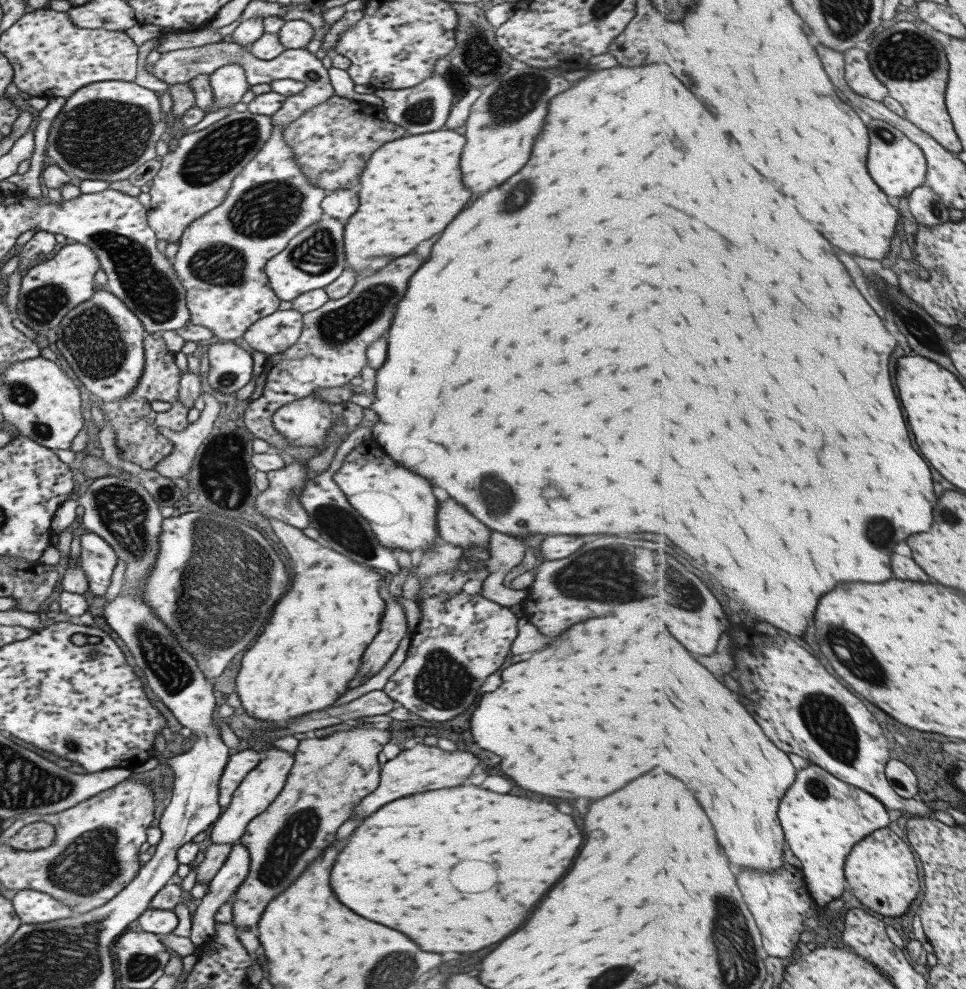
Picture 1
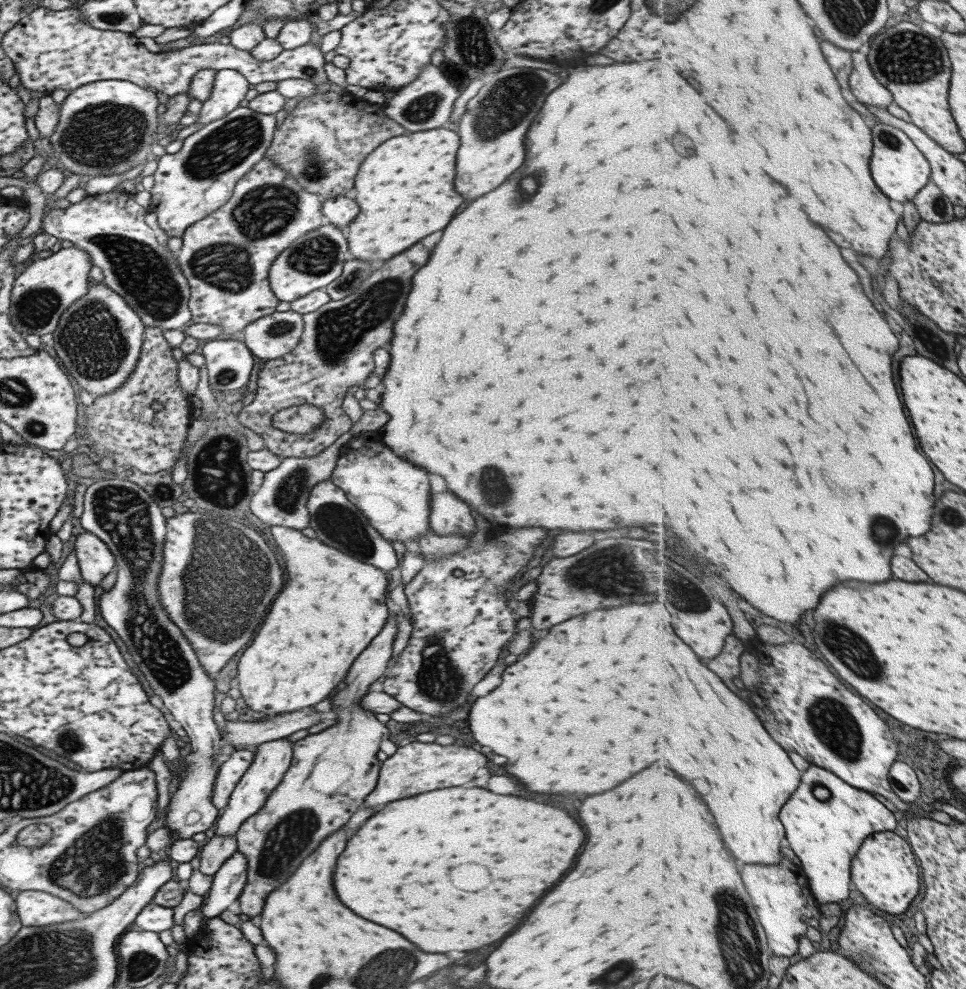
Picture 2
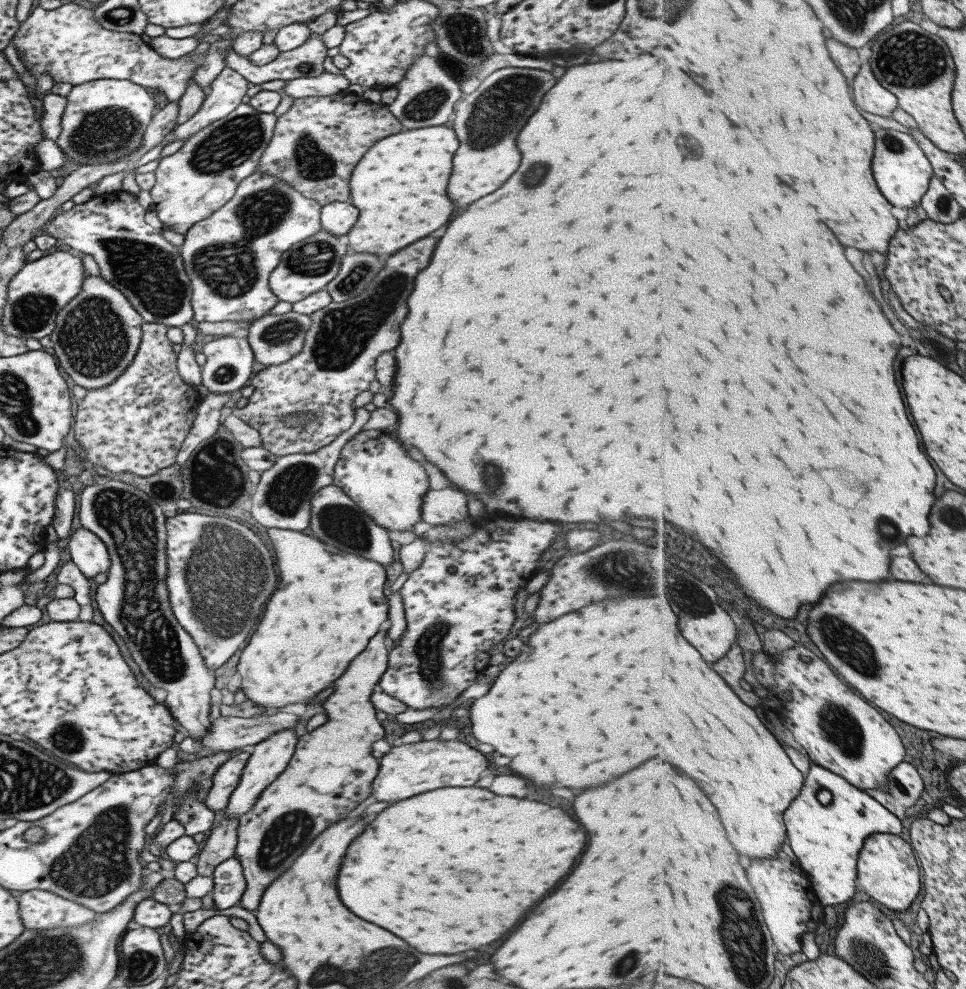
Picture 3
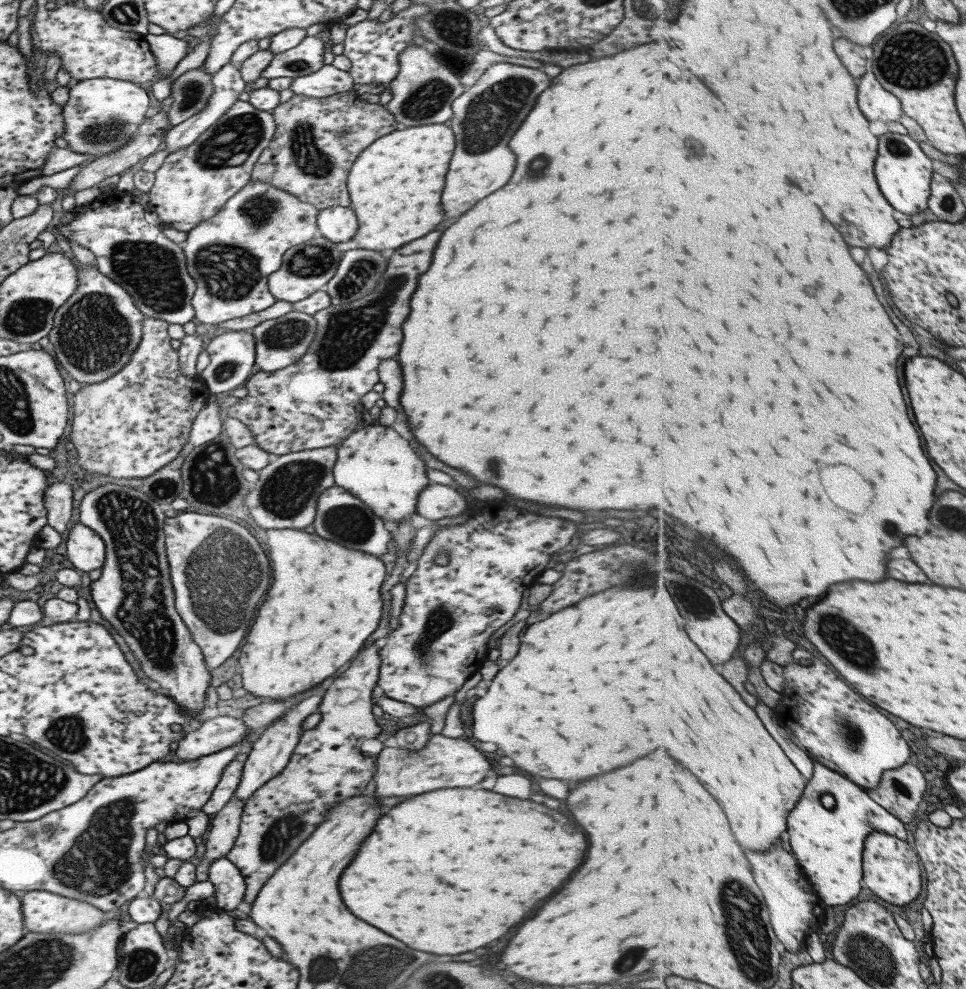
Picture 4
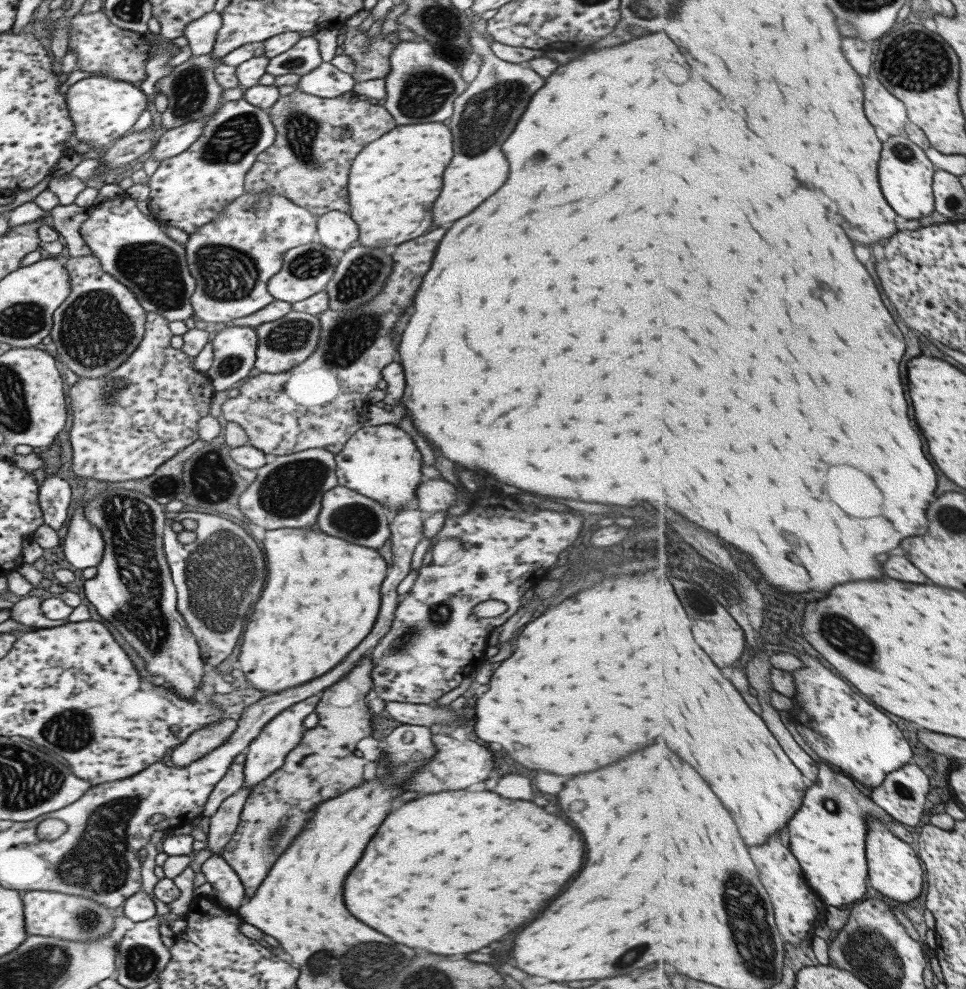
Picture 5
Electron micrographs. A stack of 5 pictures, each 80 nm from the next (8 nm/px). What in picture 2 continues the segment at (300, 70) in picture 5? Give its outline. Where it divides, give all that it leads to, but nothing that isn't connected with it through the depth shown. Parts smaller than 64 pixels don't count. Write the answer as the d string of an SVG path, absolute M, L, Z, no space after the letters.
M73 5L63 10L49 10L44 7L34 6L25 11L17 24L13 25L1 38L2 51L12 62L14 70L19 73L20 83L30 91L37 91L43 94L50 94L52 90L72 91L74 88L84 84L89 84L100 80L126 80L127 82L138 84L143 88L163 92L165 96L171 97L182 92L188 92L191 77L203 69L230 69L235 70L250 86L255 86L261 82L279 82L288 78L309 80L316 84L317 93L326 93L331 85L323 72L323 53L318 45L305 43L295 48L282 50L273 60L255 60L249 52L237 50L231 43L227 45L221 43L201 43L189 47L180 48L175 51L160 51L151 53L137 42L132 34L126 32L99 30L89 26L80 15L77 6Z

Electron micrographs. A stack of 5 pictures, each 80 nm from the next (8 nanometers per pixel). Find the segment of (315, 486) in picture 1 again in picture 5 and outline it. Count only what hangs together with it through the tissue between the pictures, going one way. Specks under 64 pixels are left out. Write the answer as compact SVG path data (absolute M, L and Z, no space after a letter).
M341 485L334 486L323 493L316 523L318 530L329 536L339 536L353 544L361 544L375 550L390 538L386 508L376 500L357 494Z

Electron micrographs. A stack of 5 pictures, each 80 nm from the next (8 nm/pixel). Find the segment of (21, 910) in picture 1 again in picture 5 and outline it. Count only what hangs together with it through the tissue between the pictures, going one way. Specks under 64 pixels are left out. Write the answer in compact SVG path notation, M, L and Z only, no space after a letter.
M25 891L21 900L23 900L27 934L86 942L86 940L97 940L105 936L113 928L113 916L109 914L108 908L87 897L60 892Z

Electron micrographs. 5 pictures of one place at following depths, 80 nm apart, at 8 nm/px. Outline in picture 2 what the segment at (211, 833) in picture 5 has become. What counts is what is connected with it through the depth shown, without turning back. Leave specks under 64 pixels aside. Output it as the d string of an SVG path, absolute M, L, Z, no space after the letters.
M213 835L198 852L199 872L212 876L219 866L236 851L236 838Z

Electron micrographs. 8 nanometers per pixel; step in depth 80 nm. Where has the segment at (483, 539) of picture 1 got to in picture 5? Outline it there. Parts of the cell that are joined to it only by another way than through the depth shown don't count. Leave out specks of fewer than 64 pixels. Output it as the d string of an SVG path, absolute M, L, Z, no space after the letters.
M424 479L416 486L414 494L415 506L430 514L448 510L456 502L456 488L445 479Z

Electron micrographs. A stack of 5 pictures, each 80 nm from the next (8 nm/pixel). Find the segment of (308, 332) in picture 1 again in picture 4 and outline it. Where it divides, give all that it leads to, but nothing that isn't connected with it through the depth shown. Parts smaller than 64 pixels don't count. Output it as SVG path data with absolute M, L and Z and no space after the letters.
M429 232L419 240L397 248L389 258L383 272L385 276L382 274L374 290L360 300L330 304L312 314L316 322L314 337L299 360L273 372L258 371L244 382L247 394L224 409L229 418L235 418L247 426L255 445L274 457L312 448L338 446L354 431L357 418L364 411L361 397L379 382L376 369L379 362L385 358L395 358L398 353L402 339L401 322L409 314L409 296L415 290L417 276L423 274L431 262L439 234L441 232Z

